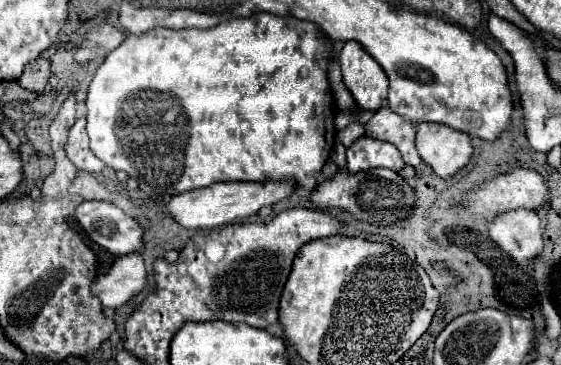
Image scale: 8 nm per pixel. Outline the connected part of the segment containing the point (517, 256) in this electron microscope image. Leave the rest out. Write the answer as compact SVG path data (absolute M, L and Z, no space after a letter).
M514 209L510 213L500 215L488 227L490 239L506 251L516 263L532 261L540 255L542 241L542 221L538 213L528 209Z

